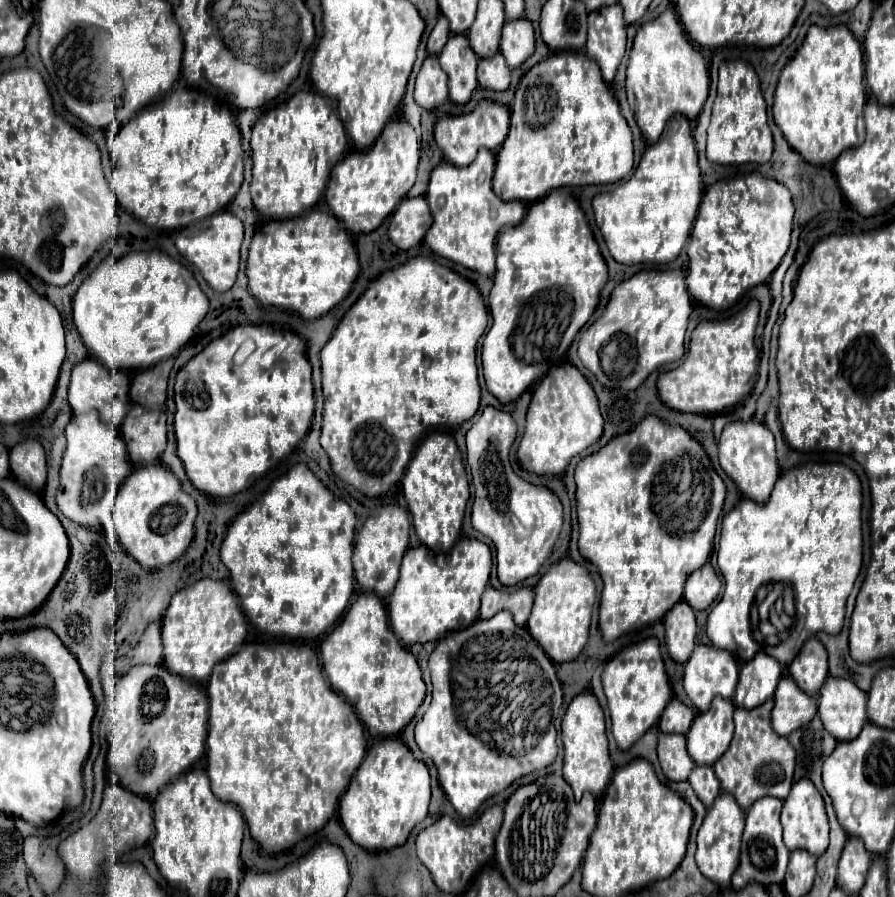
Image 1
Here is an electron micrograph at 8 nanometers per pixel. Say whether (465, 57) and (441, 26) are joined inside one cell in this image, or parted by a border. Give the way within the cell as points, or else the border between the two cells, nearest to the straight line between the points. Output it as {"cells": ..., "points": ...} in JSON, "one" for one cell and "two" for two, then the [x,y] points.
{"cells":"two","points":[[438,57],[439,54],[441,54],[441,52],[443,51],[445,44],[447,44],[450,35]]}

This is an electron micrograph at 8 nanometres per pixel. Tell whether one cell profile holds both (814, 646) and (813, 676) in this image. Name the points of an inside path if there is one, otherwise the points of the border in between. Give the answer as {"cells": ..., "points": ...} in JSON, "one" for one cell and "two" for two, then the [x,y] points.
{"cells":"one","points":[[820,671]]}

